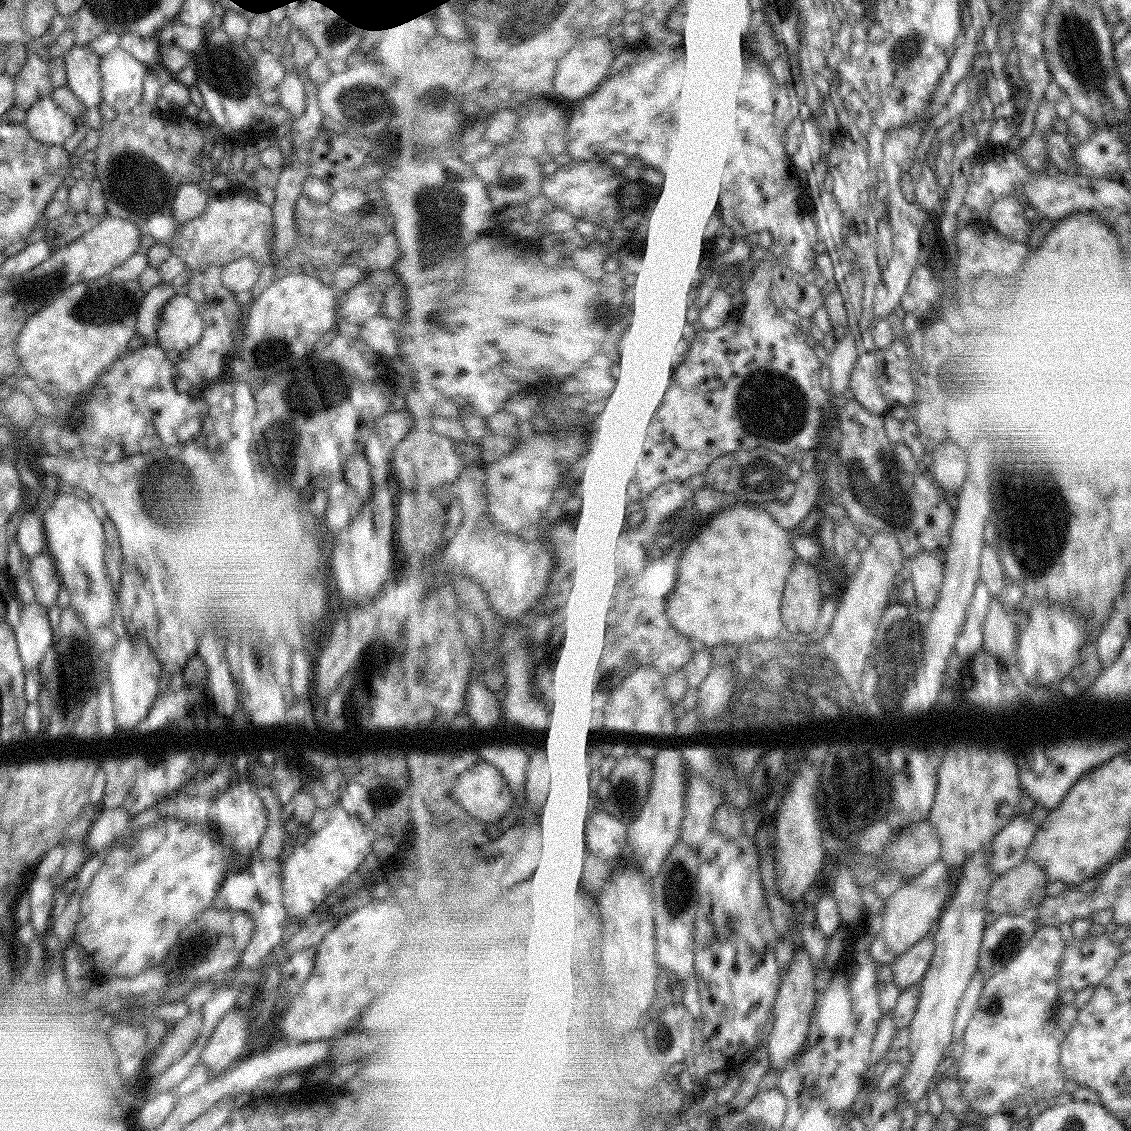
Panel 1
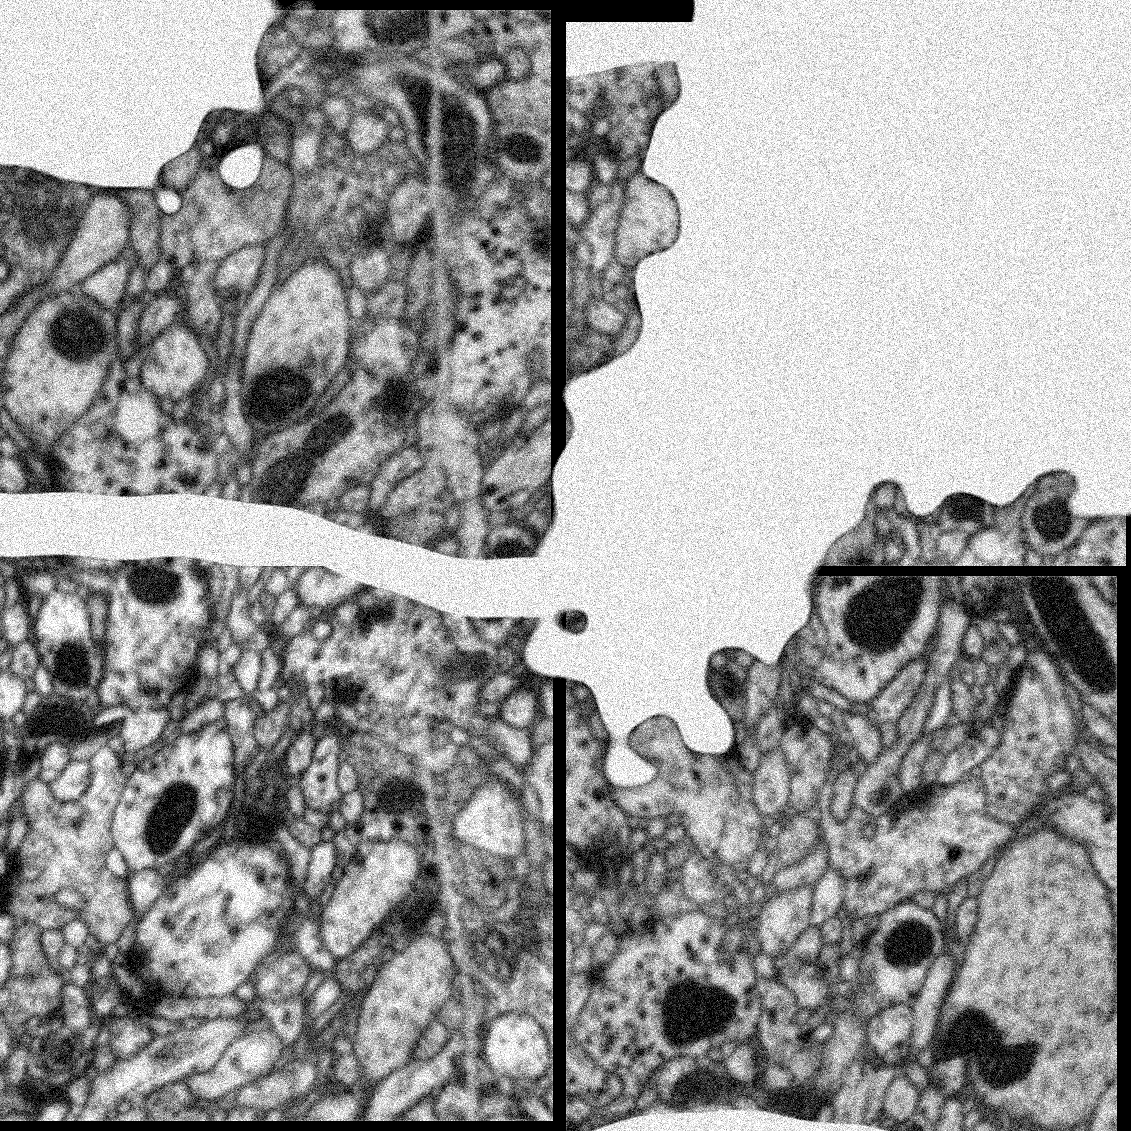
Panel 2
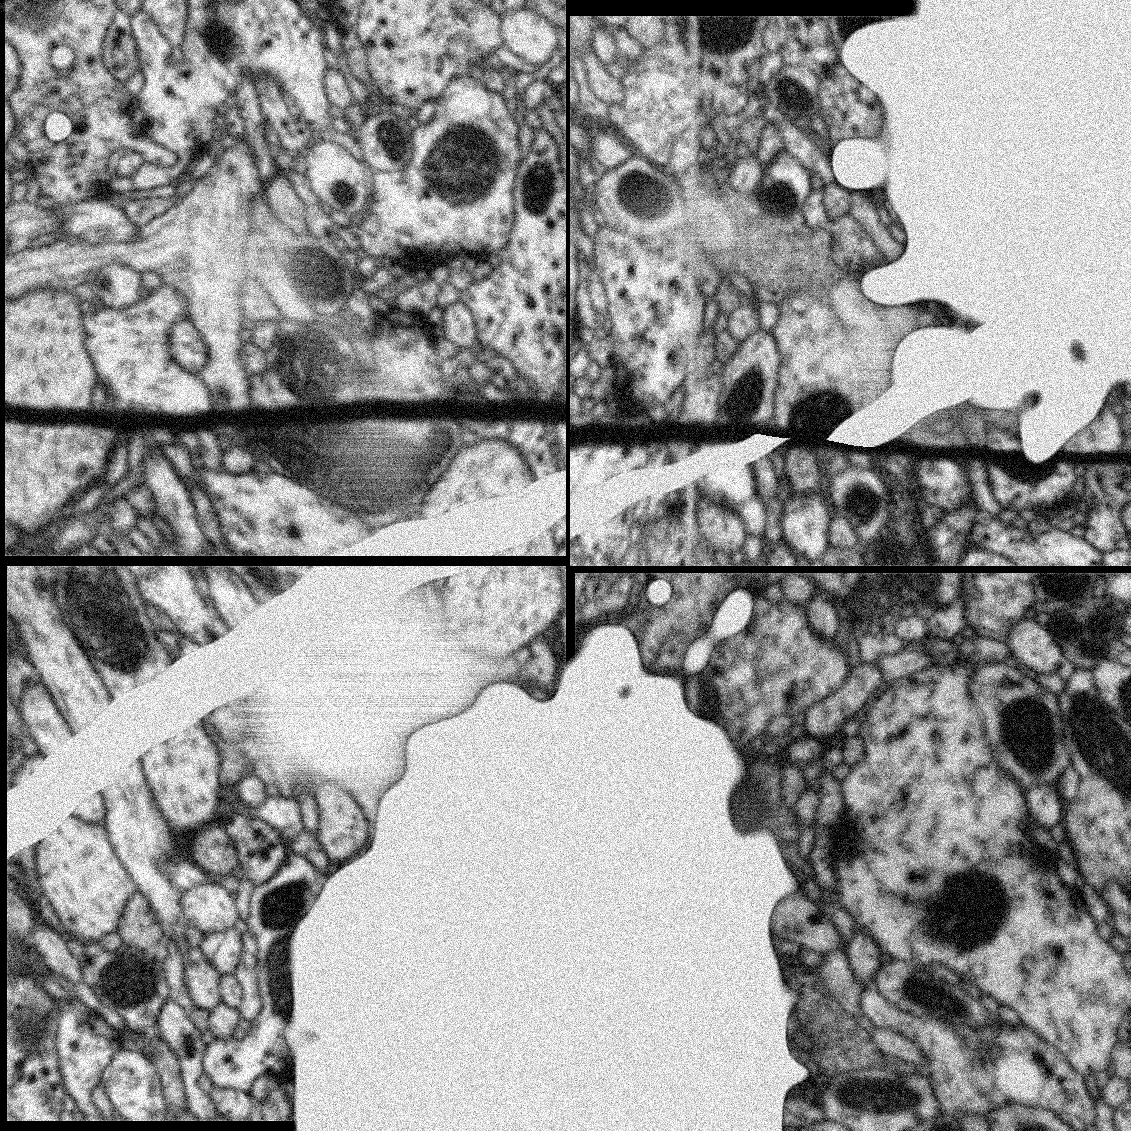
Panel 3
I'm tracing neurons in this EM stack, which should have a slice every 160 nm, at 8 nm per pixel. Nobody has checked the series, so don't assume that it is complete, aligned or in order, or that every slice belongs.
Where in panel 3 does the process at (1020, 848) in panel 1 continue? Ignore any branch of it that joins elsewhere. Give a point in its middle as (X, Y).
(40, 718)

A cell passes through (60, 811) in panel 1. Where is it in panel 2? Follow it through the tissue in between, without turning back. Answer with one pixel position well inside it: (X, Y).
(66, 846)

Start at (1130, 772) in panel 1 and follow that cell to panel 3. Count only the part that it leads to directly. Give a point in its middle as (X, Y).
(77, 872)

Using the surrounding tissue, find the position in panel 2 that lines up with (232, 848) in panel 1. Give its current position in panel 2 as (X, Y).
(266, 891)

